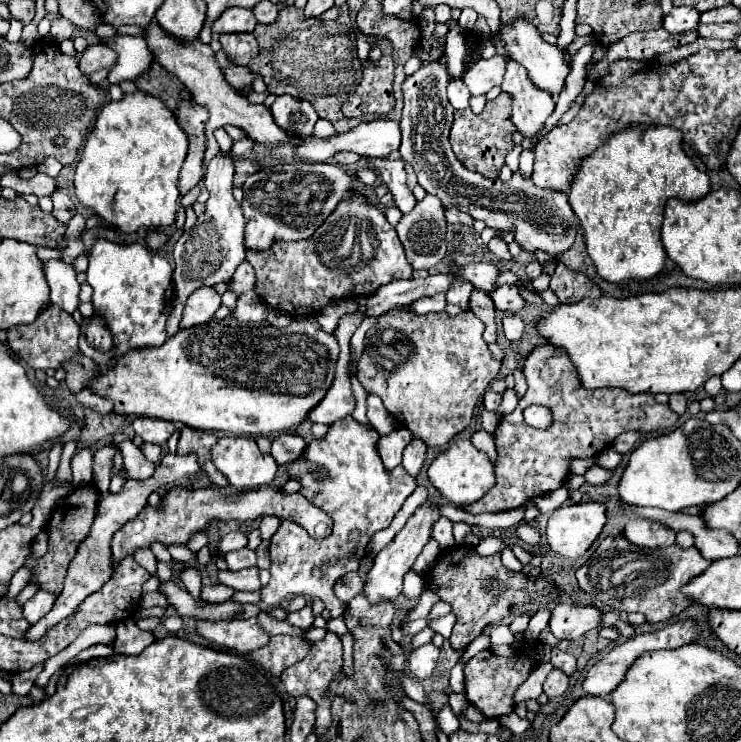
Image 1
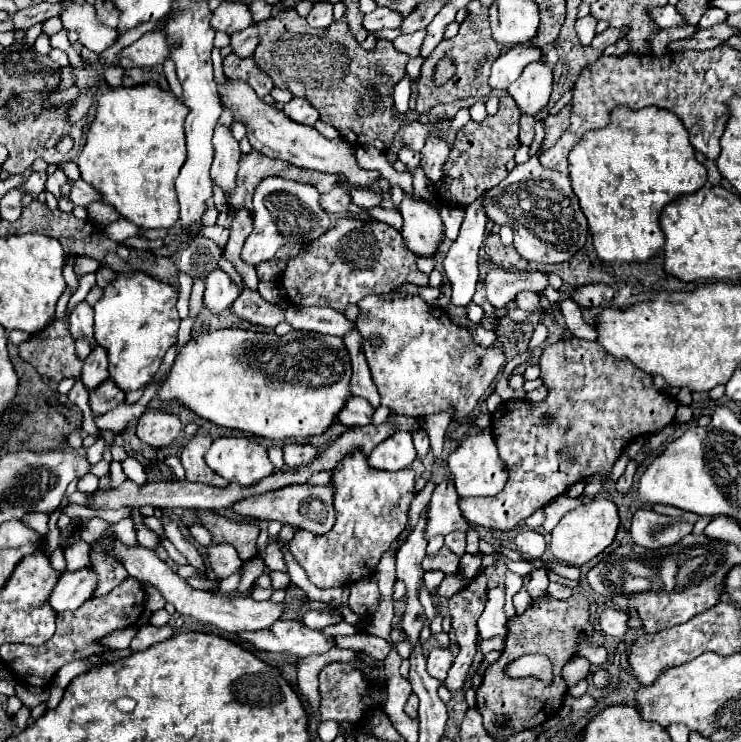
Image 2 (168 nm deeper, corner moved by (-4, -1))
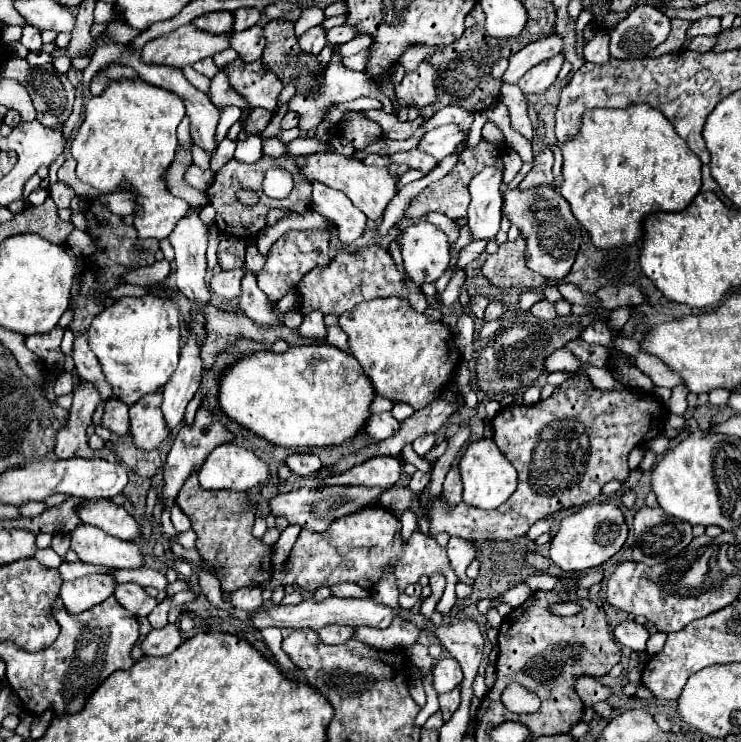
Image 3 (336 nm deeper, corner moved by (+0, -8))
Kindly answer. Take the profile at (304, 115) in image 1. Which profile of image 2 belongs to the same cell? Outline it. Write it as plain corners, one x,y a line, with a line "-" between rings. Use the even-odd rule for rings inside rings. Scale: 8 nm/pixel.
293,98
291,102
287,102
283,106
283,112
295,120
297,124
305,124
305,126
315,126
315,122
319,120
319,112
313,104
309,104
303,98

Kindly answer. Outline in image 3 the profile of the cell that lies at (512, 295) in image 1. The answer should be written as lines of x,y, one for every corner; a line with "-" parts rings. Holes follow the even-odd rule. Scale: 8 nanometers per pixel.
547,299
537,301
537,303
531,307
531,313
533,313
537,319
555,319
555,317
557,317
557,313
555,313
555,305
549,303

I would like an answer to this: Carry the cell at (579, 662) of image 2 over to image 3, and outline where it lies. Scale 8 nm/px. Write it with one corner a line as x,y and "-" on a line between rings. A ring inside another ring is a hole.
579,677
575,689
587,707
595,707
595,703
607,701
611,697
611,689
593,677

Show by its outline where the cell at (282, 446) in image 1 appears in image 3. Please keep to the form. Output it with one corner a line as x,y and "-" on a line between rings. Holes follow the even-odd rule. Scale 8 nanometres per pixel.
293,453
287,457
287,467
299,477
315,475
323,465
315,453

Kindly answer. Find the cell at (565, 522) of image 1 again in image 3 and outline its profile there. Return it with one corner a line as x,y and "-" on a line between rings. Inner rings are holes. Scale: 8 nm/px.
589,503
561,521
561,527
551,541
549,559
563,571
585,571
591,567
599,567
623,547
627,533
627,523
619,505

